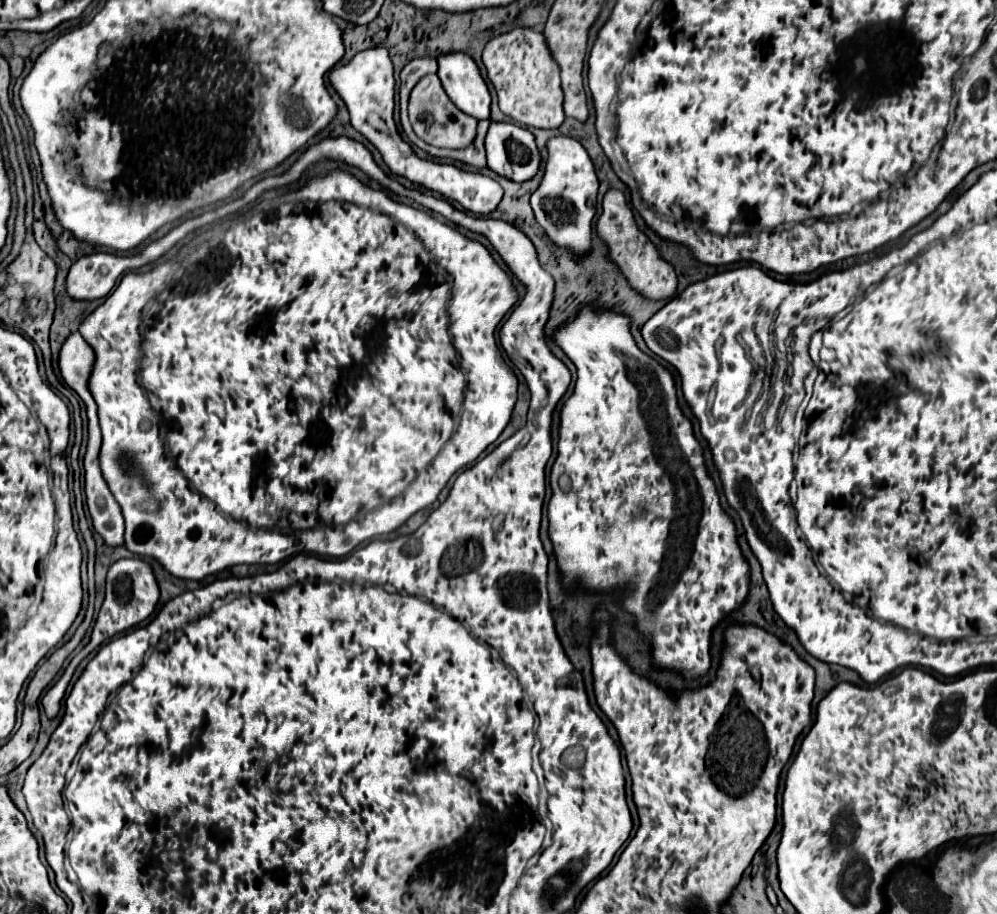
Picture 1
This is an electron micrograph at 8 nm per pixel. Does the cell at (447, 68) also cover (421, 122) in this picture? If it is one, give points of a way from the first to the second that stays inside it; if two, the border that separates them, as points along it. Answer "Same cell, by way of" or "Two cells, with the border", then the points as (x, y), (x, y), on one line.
Two cells, with the border (437, 74), (448, 98), (452, 100), (456, 108), (459, 108), (464, 114), (468, 114), (468, 116), (473, 116), (478, 121)

